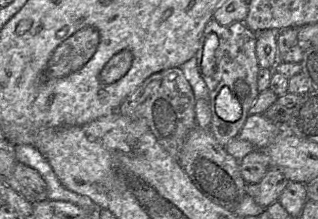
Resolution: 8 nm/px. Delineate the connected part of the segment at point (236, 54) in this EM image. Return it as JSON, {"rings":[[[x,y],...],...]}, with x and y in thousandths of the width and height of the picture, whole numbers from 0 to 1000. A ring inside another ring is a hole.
{"rings":[[[664,87],[645,119],[613,247],[623,320],[635,324],[664,502],[660,598],[704,676],[764,584],[783,502],[811,443],[808,370],[818,301],[805,251],[808,151],[764,100],[695,114]]]}

